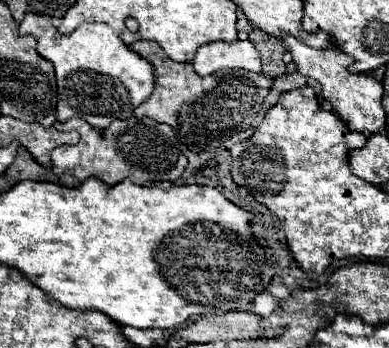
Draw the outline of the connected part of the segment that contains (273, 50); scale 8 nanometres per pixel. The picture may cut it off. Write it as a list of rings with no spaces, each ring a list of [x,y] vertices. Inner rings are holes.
[[[253,27],[249,33],[249,41],[255,45],[255,49],[261,53],[261,75],[269,75],[271,79],[277,79],[281,75],[285,75],[287,65],[283,63],[283,41],[277,37],[267,35],[265,31]]]

